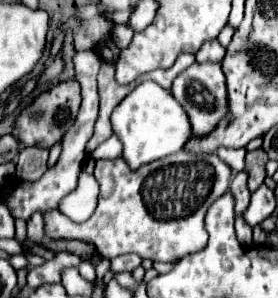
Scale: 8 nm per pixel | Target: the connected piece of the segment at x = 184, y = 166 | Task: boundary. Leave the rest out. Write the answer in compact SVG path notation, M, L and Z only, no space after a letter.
M180 151L136 171L122 157L100 159L94 177L100 185L94 215L84 223L74 223L56 209L48 211L46 235L50 239L80 239L94 245L106 259L138 253L150 261L178 261L206 247L204 217L208 207L228 191L232 169L216 153L190 155L190 151Z

